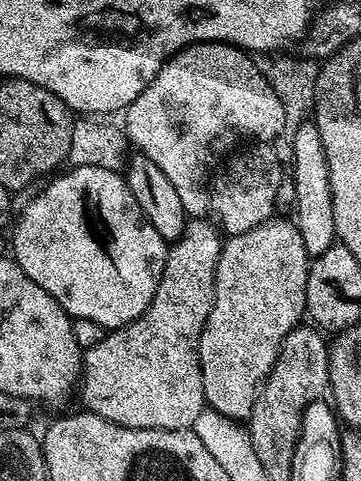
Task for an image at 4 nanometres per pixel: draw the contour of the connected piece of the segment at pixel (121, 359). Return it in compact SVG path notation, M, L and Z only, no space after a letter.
M203 217L192 218L181 238L170 244L157 293L153 293L153 301L149 301L146 309L132 323L108 330L106 337L93 345L93 349L83 351L83 373L77 395L83 398L87 406L84 408L90 414L100 415L122 427L166 431L194 428L197 417L205 409L199 368L199 338L207 326L215 300L215 274L221 246L220 232L207 221Z

